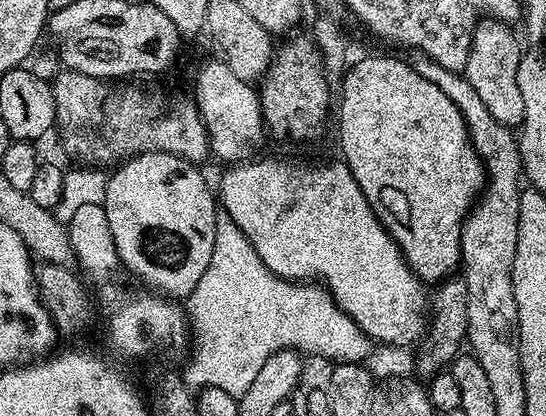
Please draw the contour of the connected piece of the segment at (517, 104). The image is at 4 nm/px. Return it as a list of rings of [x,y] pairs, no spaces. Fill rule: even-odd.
[[[481,19],[472,31],[472,45],[468,61],[462,75],[474,86],[474,94],[482,98],[486,110],[498,118],[498,122],[509,126],[519,126],[524,122],[522,106],[522,90],[518,90],[518,62],[522,55],[522,47],[516,41],[509,25],[502,20]]]

